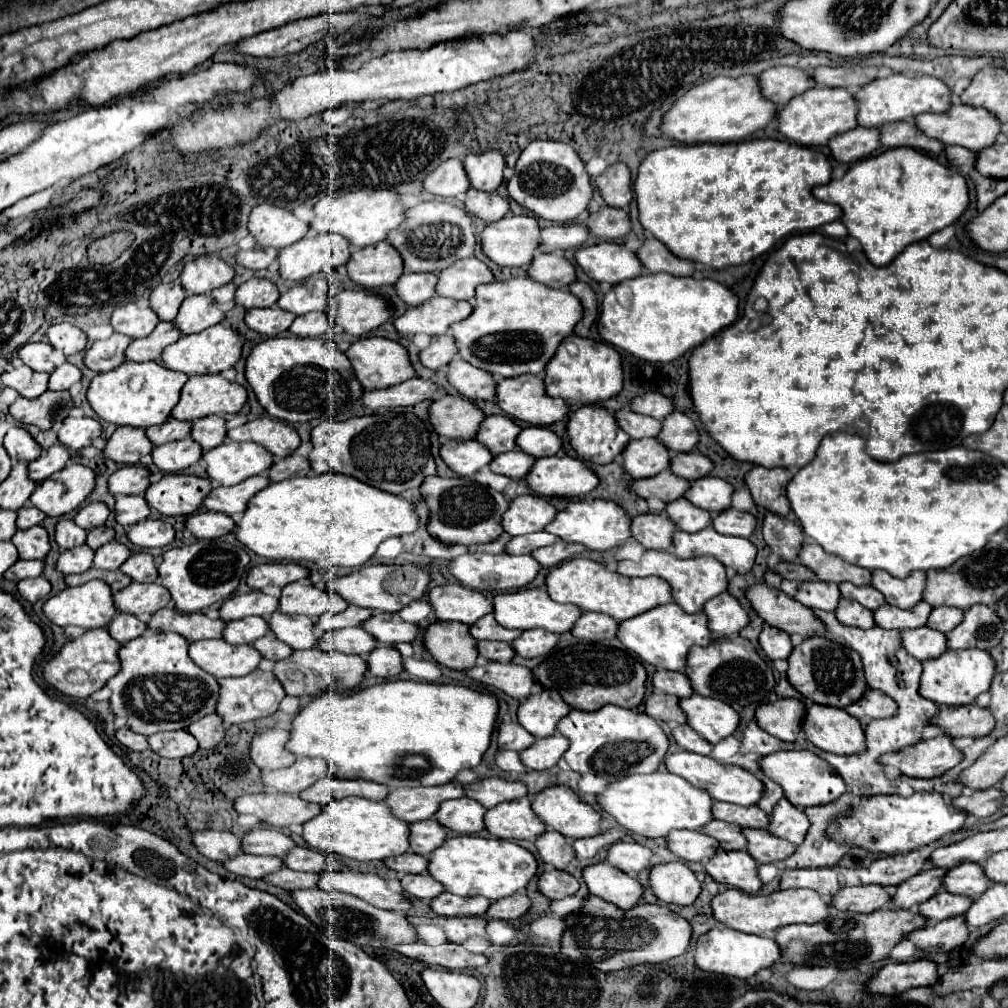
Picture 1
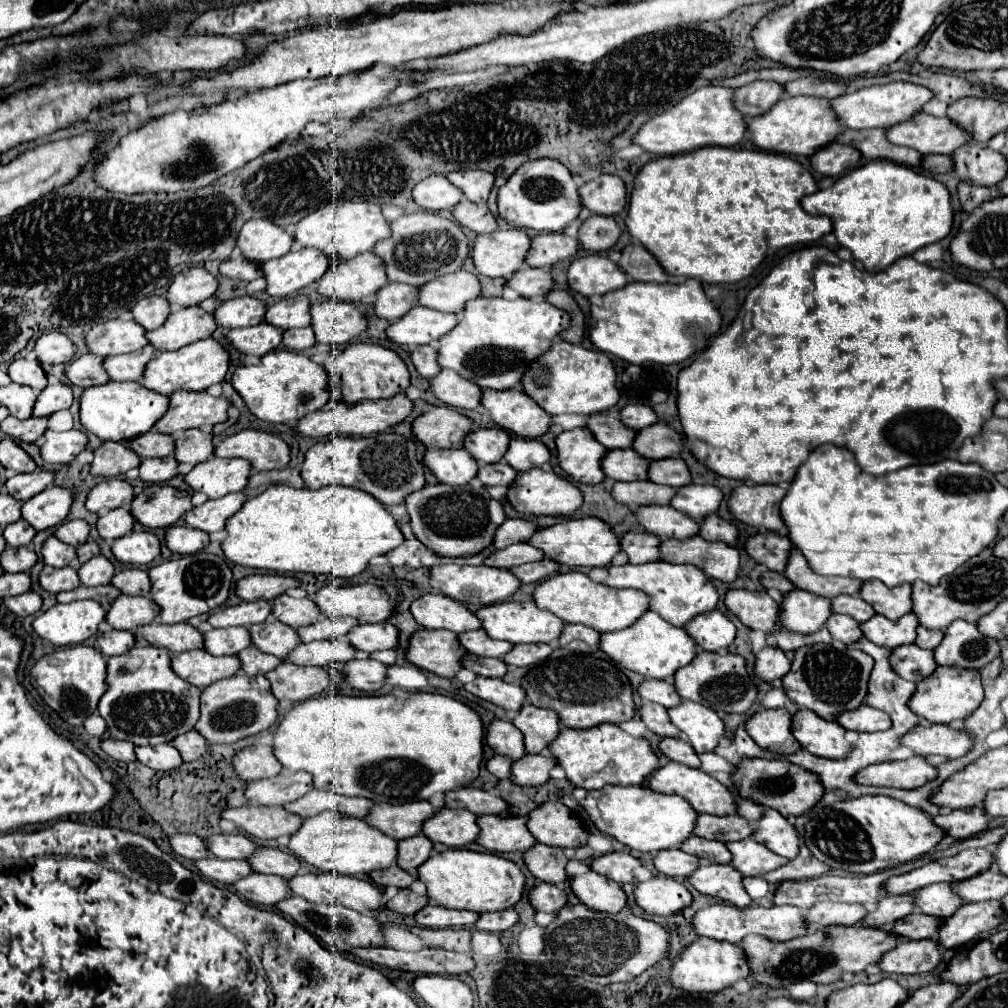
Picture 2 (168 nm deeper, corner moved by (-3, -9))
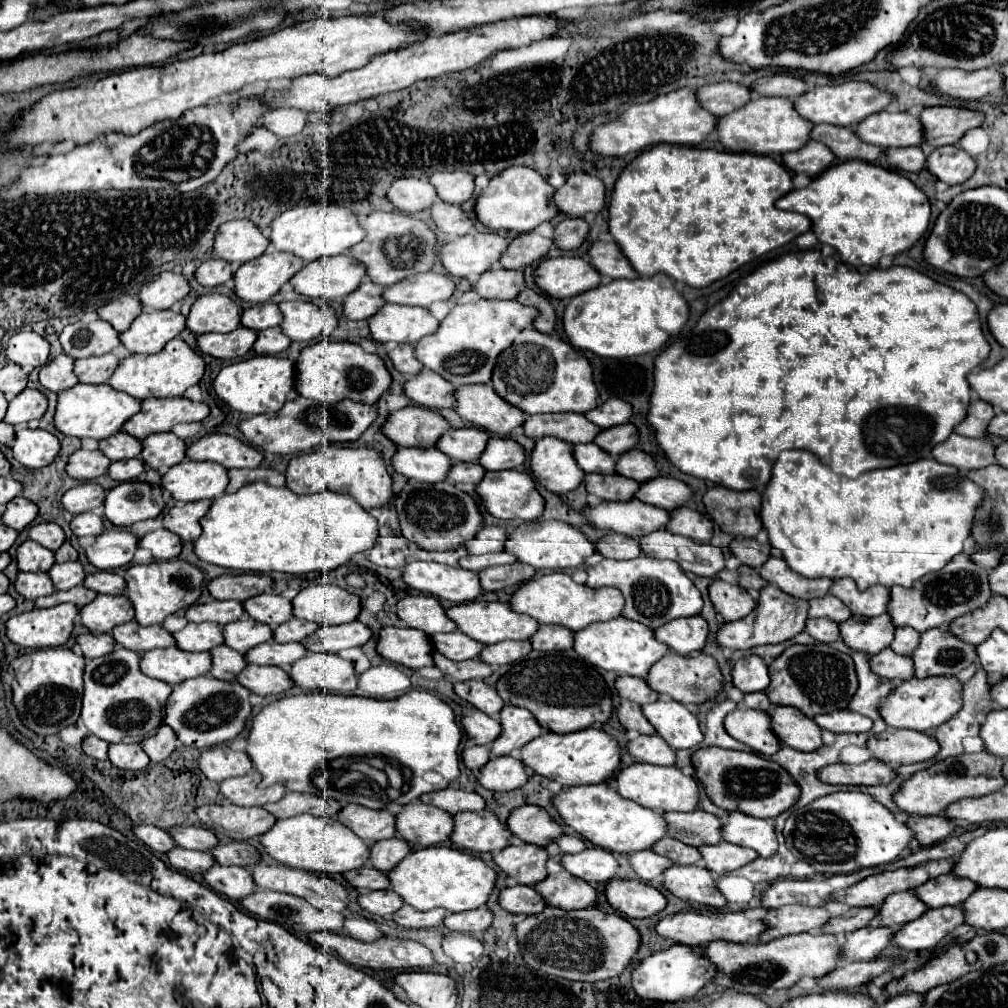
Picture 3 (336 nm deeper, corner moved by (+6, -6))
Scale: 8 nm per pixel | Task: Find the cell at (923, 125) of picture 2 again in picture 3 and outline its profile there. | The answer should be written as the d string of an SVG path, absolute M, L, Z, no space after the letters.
M873 113L867 121L861 121L855 127L855 133L861 141L871 145L887 147L911 147L923 143L923 127L919 117L907 113Z

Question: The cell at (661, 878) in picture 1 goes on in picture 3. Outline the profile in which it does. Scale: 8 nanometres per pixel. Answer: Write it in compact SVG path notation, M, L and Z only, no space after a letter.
M611 879L605 887L605 897L607 903L627 919L653 917L667 905L655 887L633 879Z

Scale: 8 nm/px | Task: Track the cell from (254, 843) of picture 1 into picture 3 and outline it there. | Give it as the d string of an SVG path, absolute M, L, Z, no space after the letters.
M175 825L165 829L169 837L173 837L175 845L185 847L185 849L199 849L199 851L209 851L213 849L219 841L211 829L205 827L185 827L185 825Z

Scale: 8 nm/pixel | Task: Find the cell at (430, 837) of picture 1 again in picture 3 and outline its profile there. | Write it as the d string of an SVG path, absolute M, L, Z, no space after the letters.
M399 837L377 841L377 843L371 845L369 863L375 869L379 869L381 873L389 873L409 851L411 851L409 845L403 839L399 839Z

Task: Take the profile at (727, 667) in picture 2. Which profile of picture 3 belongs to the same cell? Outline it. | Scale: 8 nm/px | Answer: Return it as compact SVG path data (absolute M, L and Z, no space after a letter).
M667 653L667 657L663 657L663 661L657 661L655 665L651 665L651 673L647 675L647 685L655 693L669 695L671 699L675 699L683 705L703 705L717 697L717 693L723 687L723 677L717 667L717 661L709 655L697 653L693 657L683 657L677 653Z

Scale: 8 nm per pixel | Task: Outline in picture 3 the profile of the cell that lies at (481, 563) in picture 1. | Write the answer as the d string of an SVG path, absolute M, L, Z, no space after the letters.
M413 561L411 565L405 565L401 579L405 581L407 587L419 593L433 595L439 597L441 601L451 601L451 603L473 601L483 593L477 573L441 563Z

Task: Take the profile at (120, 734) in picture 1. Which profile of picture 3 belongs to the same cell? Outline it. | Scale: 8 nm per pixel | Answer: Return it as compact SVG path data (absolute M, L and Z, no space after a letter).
M89 735L83 739L83 751L85 755L89 757L95 757L95 759L107 759L107 747L109 743L105 743L103 739L95 737L95 735Z

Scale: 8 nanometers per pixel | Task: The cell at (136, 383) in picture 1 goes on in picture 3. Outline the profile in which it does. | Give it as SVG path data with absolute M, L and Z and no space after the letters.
M75 383L71 389L57 395L57 409L55 409L55 427L69 437L93 437L101 441L103 437L109 437L113 433L119 433L123 423L135 415L141 409L141 403L133 397L127 397L127 393L119 393L111 389L109 385L85 385Z

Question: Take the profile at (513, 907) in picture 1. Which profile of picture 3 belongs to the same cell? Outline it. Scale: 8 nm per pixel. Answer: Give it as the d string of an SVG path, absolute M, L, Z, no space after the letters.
M487 907L463 911L463 913L451 913L445 917L443 925L449 931L463 931L471 935L481 935L493 921L493 913Z

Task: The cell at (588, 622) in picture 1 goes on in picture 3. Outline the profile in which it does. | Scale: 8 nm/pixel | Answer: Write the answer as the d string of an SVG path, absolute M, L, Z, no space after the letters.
M541 625L529 641L537 651L565 651L573 647L573 631L559 625Z

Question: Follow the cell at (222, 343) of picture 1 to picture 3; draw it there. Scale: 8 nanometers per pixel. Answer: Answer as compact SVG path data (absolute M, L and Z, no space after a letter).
M175 337L155 355L129 355L119 361L115 373L109 377L109 385L139 401L149 397L179 397L187 387L199 383L203 371L205 363L201 355L197 355L183 339Z

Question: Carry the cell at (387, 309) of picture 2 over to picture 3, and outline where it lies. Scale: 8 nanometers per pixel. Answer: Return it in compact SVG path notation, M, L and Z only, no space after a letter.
M363 279L363 285L359 285L355 293L349 293L347 299L343 301L343 315L353 321L369 319L385 305L381 291L383 287L373 285L369 279Z

